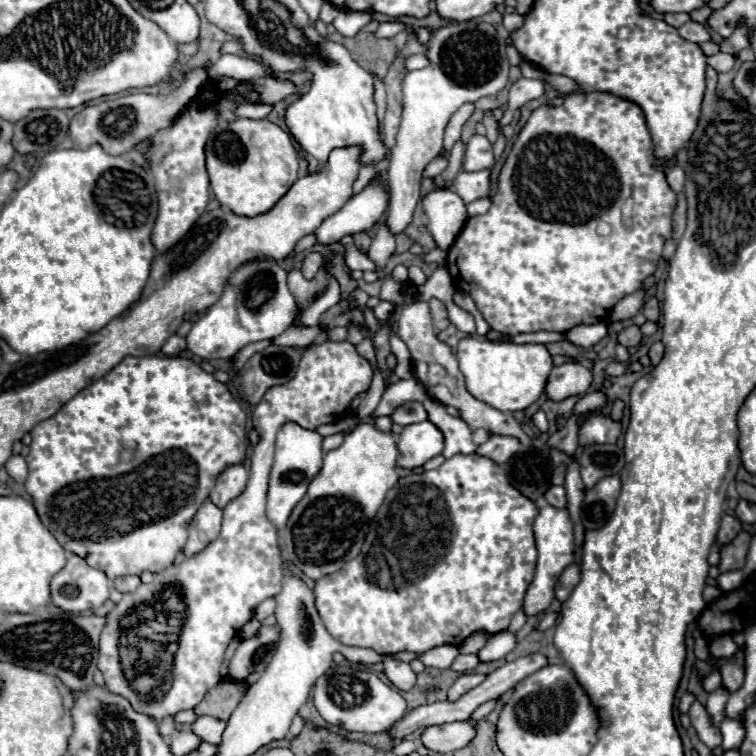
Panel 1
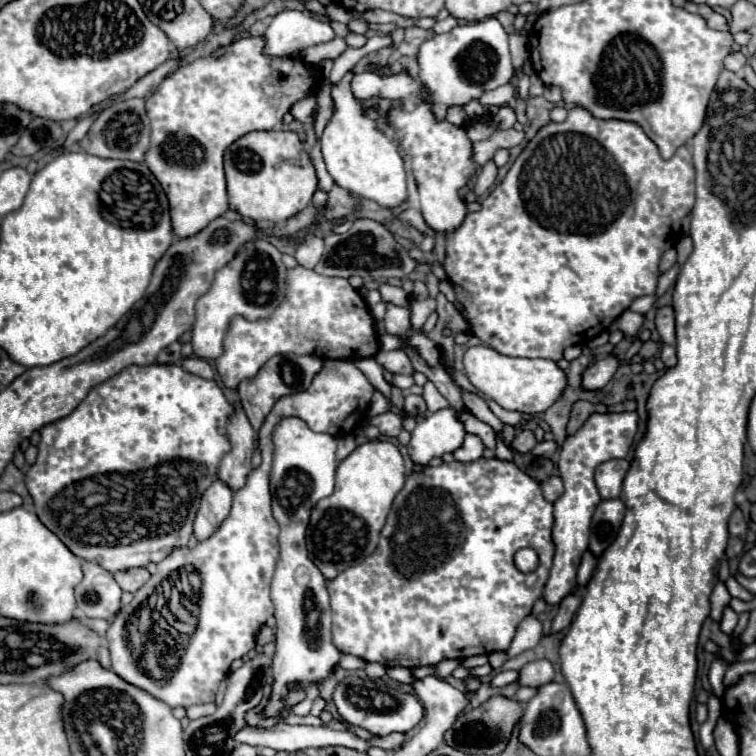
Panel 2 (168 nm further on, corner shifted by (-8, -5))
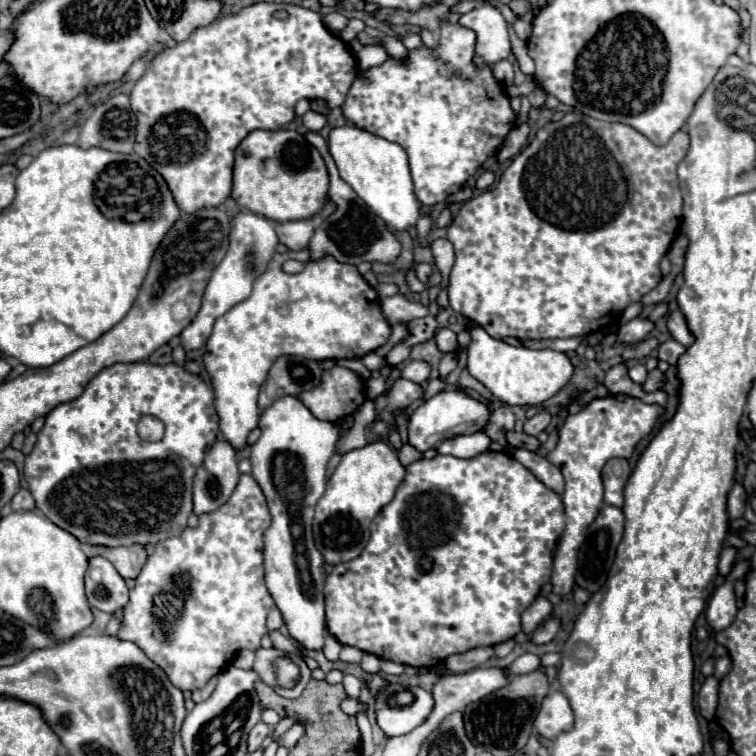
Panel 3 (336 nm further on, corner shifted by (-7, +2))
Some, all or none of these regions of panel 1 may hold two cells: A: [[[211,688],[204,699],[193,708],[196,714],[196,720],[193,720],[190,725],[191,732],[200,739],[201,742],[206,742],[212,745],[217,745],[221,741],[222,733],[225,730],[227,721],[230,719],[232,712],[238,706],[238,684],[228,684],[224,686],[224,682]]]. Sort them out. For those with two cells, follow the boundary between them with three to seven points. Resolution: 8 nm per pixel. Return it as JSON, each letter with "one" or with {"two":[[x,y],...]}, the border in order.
{"A":{"two":[[196,717],[206,714],[226,721]]}}

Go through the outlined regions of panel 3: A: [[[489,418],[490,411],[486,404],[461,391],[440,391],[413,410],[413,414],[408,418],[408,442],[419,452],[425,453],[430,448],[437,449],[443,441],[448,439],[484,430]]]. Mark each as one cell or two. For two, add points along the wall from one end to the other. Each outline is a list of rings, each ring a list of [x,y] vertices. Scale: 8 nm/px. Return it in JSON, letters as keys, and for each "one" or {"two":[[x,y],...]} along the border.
{"A":"one"}

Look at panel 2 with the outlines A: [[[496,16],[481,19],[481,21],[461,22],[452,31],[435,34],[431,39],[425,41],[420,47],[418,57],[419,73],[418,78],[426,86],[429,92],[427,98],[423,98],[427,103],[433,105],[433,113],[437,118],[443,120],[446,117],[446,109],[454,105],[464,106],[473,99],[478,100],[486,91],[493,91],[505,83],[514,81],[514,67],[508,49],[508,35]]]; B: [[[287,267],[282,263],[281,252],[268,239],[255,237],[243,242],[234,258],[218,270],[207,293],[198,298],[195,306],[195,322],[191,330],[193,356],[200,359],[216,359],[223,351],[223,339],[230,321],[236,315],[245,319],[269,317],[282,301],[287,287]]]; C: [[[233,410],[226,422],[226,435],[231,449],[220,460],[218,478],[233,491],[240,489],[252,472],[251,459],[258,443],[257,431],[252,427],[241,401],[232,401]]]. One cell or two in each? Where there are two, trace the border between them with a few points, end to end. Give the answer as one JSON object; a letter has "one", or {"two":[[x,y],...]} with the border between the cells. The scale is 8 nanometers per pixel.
{"A":"one","B":"one","C":"one"}

